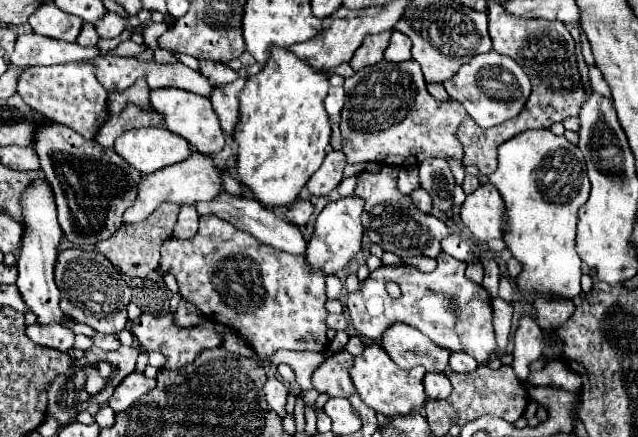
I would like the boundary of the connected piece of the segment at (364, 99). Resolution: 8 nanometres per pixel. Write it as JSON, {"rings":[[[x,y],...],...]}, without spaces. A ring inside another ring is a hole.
{"rings":[[[415,59],[403,63],[379,61],[377,65],[359,69],[353,77],[345,79],[347,101],[341,113],[341,135],[343,135],[343,153],[349,163],[359,161],[381,161],[397,167],[417,167],[425,159],[443,157],[463,161],[463,145],[457,137],[457,129],[463,123],[467,111],[459,103],[439,103],[435,101],[425,85],[423,73]]]}

